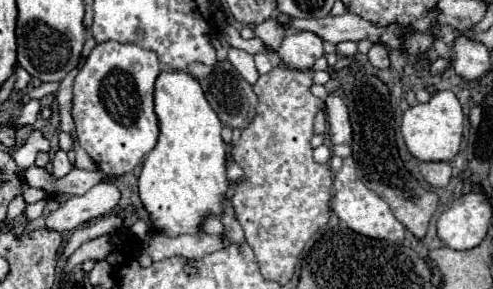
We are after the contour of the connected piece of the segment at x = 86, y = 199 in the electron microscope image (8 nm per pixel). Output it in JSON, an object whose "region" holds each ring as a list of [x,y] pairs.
{"region":[[[98,183],[82,197],[70,197],[56,211],[46,215],[46,229],[66,233],[78,229],[82,223],[106,215],[120,201],[120,191],[112,183]]]}

